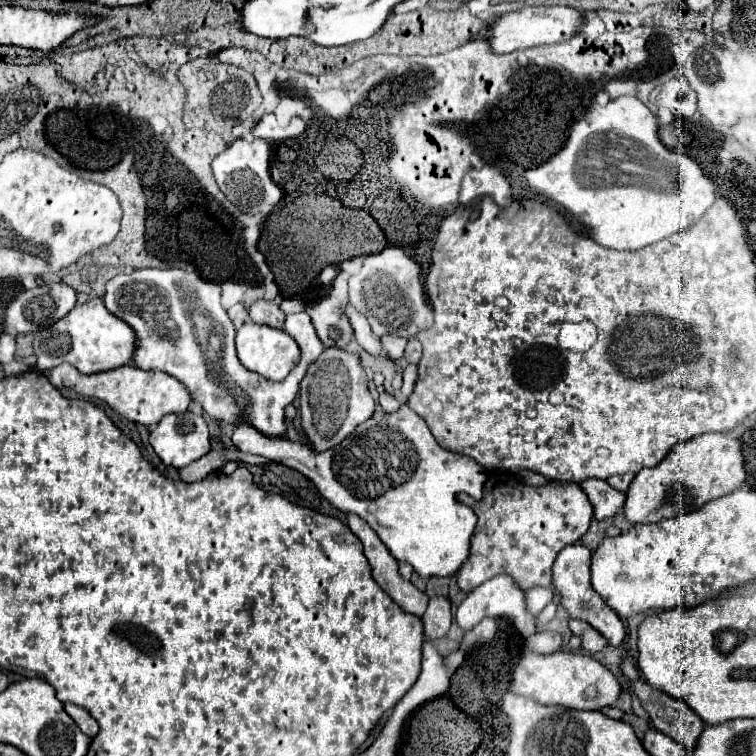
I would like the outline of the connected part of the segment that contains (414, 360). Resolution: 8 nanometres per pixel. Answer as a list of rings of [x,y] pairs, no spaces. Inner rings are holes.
[[[410,338],[410,340],[408,340],[408,346],[406,346],[406,354],[404,354],[404,358],[406,358],[410,364],[418,364],[420,356],[422,356],[420,340],[418,340],[418,338]]]

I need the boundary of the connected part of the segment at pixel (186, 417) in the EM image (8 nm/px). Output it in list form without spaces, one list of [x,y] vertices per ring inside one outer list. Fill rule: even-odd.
[[[192,412],[168,414],[150,430],[150,446],[166,466],[184,468],[210,452],[206,420]]]

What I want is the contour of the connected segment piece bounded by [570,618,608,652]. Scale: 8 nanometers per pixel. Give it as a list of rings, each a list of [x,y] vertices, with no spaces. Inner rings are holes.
[[[570,618],[570,630],[572,634],[582,638],[582,648],[586,652],[600,652],[608,644],[608,640],[598,630],[588,626],[586,622],[580,622],[578,618]]]

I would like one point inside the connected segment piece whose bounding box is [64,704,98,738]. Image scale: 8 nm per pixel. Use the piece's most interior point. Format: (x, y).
(86, 723)

